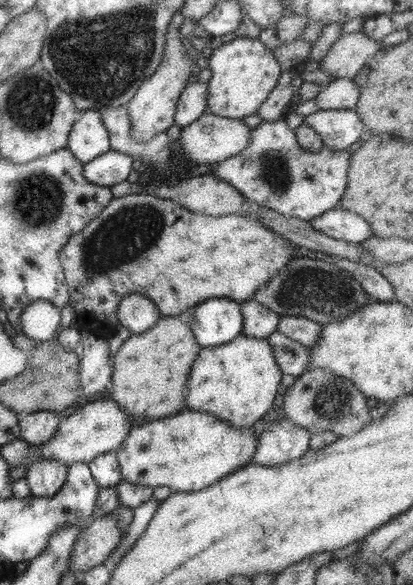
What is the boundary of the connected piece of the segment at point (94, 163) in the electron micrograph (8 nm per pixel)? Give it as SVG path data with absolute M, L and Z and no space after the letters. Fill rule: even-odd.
M114 150L99 155L96 159L83 164L84 177L90 182L102 187L111 187L122 183L130 177L134 159Z

